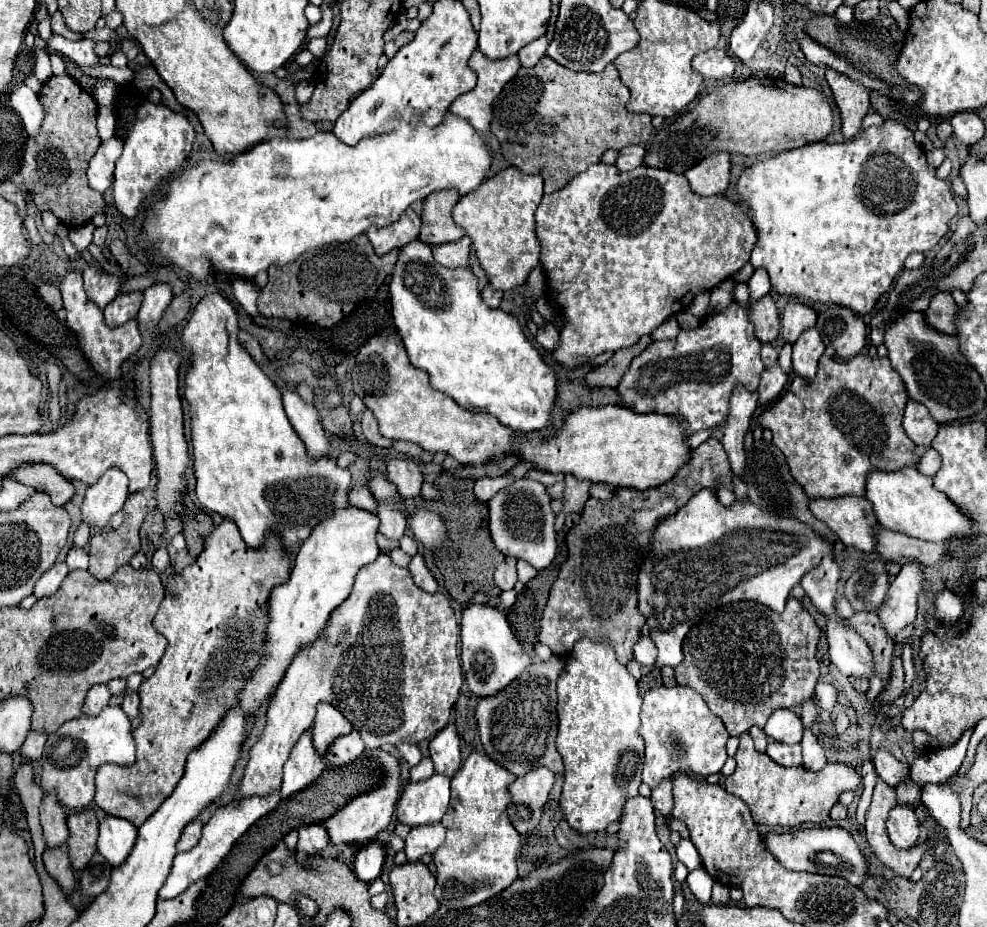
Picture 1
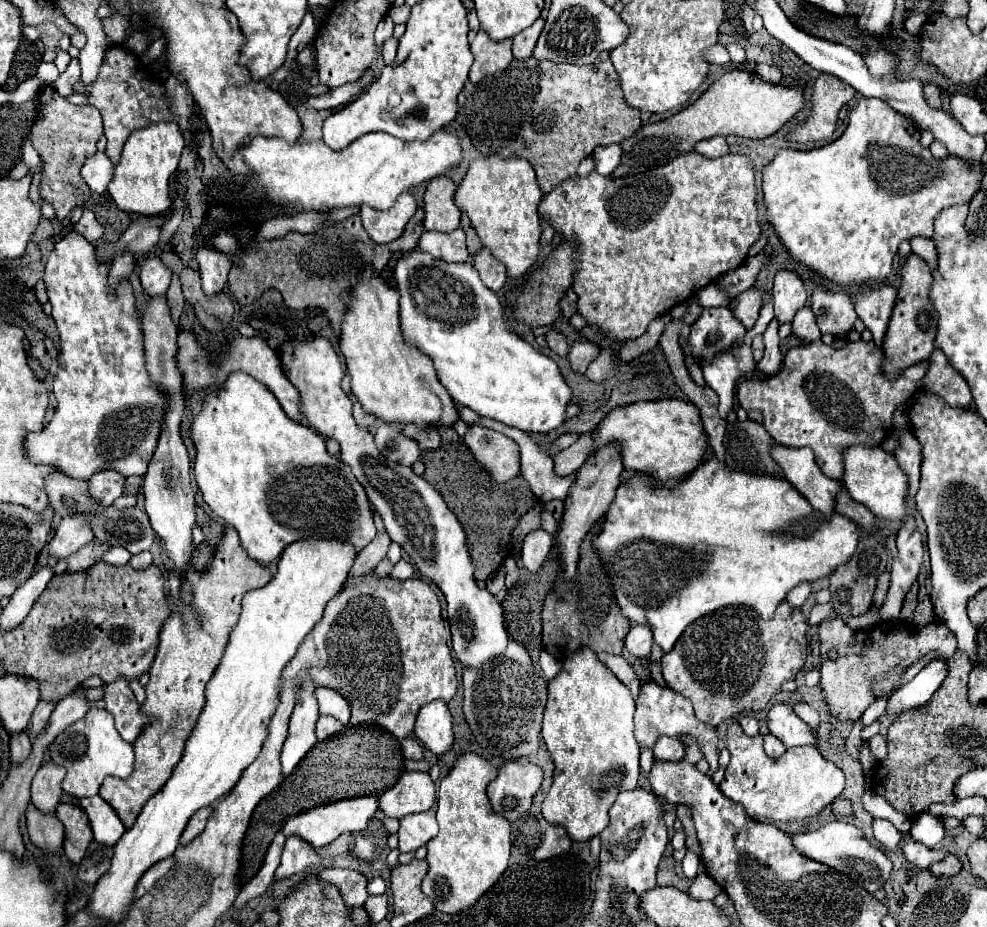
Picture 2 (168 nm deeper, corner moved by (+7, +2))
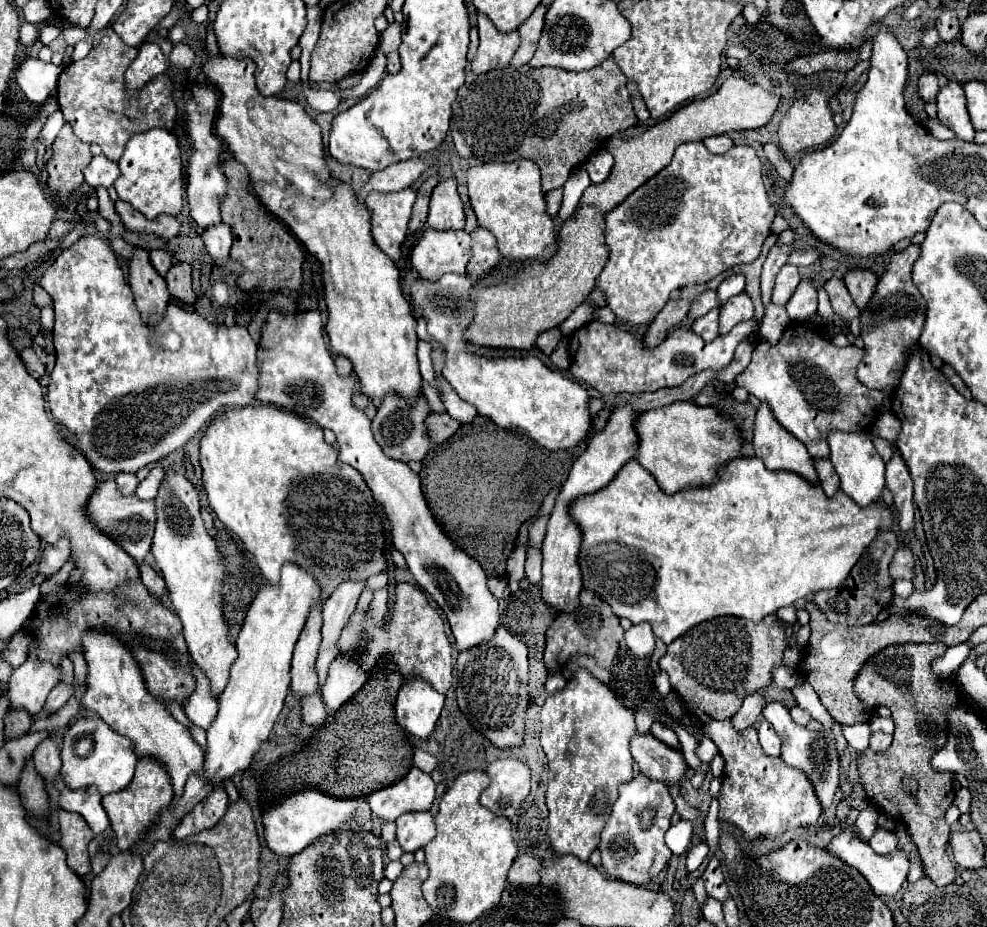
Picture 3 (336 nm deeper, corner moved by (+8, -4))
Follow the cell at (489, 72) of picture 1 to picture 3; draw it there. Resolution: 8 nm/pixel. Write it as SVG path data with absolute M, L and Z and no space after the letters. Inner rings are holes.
M478 14L478 32L480 32L480 48L472 62L474 72L488 72L492 68L504 68L510 64L514 52L520 46L518 30L502 34L488 16Z

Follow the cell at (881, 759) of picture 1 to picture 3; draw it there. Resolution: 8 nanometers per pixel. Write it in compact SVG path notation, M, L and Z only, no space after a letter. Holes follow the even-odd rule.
M872 732L870 736L870 748L876 752L884 752L888 750L888 746L892 744L892 734L884 734L884 732Z

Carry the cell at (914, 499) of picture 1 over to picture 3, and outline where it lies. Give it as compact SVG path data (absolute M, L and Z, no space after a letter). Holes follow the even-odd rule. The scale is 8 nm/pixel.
M830 430L828 432L828 446L830 446L830 460L840 476L840 488L860 506L868 506L880 500L884 488L884 460L876 452L872 438L868 432L842 432Z

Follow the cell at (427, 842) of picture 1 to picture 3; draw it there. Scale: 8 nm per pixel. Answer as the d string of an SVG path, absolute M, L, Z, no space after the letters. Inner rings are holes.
M408 812L396 818L396 840L400 842L404 852L416 852L424 844L428 844L434 834L434 818L430 812Z

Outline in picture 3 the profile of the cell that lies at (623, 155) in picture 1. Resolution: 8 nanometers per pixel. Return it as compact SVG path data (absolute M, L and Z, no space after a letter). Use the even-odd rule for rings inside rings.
M596 150L584 164L584 168L588 170L590 174L590 180L592 184L600 184L608 178L610 170L612 170L612 164L614 164L614 158L606 152L606 150Z

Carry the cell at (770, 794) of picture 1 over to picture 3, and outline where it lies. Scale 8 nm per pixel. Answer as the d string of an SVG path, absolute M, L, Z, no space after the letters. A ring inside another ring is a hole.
M712 720L702 726L702 732L720 748L720 754L726 762L724 776L722 776L722 790L720 790L720 798L718 798L718 802L720 802L718 818L732 824L734 828L738 828L748 842L756 842L762 838L776 838L776 836L784 834L788 830L788 826L800 828L800 826L814 826L818 822L818 818L822 814L820 802L816 802L816 794L814 794L812 784L808 782L806 774L796 768L790 768L780 758L762 754L762 746L758 744L758 730L754 726L738 732L732 728L730 720Z

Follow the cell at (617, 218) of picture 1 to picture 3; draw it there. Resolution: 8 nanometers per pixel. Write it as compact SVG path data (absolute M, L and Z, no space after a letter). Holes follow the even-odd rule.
M704 142L682 144L662 172L632 192L606 216L610 260L596 286L606 292L608 306L614 310L618 322L632 326L648 324L664 308L674 288L682 288L690 282L704 284L732 266L754 262L770 234L774 216L776 208L766 194L762 164L752 146L734 146L724 154L712 154Z

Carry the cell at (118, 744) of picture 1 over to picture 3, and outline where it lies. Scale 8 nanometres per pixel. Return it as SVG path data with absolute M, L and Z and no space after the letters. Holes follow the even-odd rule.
M80 718L62 738L62 778L70 788L96 786L102 796L124 790L136 768L138 756L134 754L134 742L116 734L100 718Z

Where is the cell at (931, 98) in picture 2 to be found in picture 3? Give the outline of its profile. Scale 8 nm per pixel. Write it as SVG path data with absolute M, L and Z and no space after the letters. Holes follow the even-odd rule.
M924 72L918 80L918 92L924 100L934 100L936 92L938 92L938 78L934 72Z

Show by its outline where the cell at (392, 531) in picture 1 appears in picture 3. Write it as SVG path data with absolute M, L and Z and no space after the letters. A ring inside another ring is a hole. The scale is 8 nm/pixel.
M346 580L336 588L336 592L324 604L324 612L322 612L322 618L324 618L322 644L320 644L318 658L316 658L318 688L324 686L330 662L336 656L336 644L338 644L338 638L340 638L340 632L348 624L348 618L352 616L352 612L356 608L356 602L358 602L358 596L360 596L362 588L364 588L364 582Z

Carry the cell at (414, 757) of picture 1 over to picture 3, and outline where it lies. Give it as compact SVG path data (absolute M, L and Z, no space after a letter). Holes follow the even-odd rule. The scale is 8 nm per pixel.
M414 750L414 766L424 772L432 772L438 768L438 760L424 750Z

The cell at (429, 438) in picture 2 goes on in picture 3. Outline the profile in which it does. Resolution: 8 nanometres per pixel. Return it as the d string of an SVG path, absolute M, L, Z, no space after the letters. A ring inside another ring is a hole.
M430 412L430 416L426 418L426 426L428 426L432 442L440 444L440 442L446 442L458 430L460 424L448 412L442 412L442 414Z

